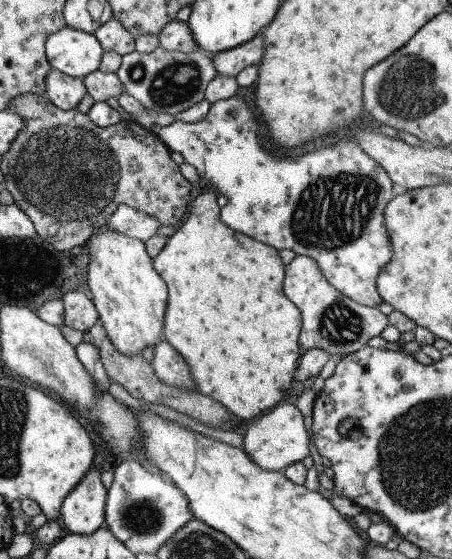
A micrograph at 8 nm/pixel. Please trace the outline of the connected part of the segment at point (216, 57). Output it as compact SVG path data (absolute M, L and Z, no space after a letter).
M259 35L245 41L242 45L237 45L232 49L214 53L210 57L215 75L224 77L236 77L241 69L248 65L258 65L260 57L264 52L264 43Z

